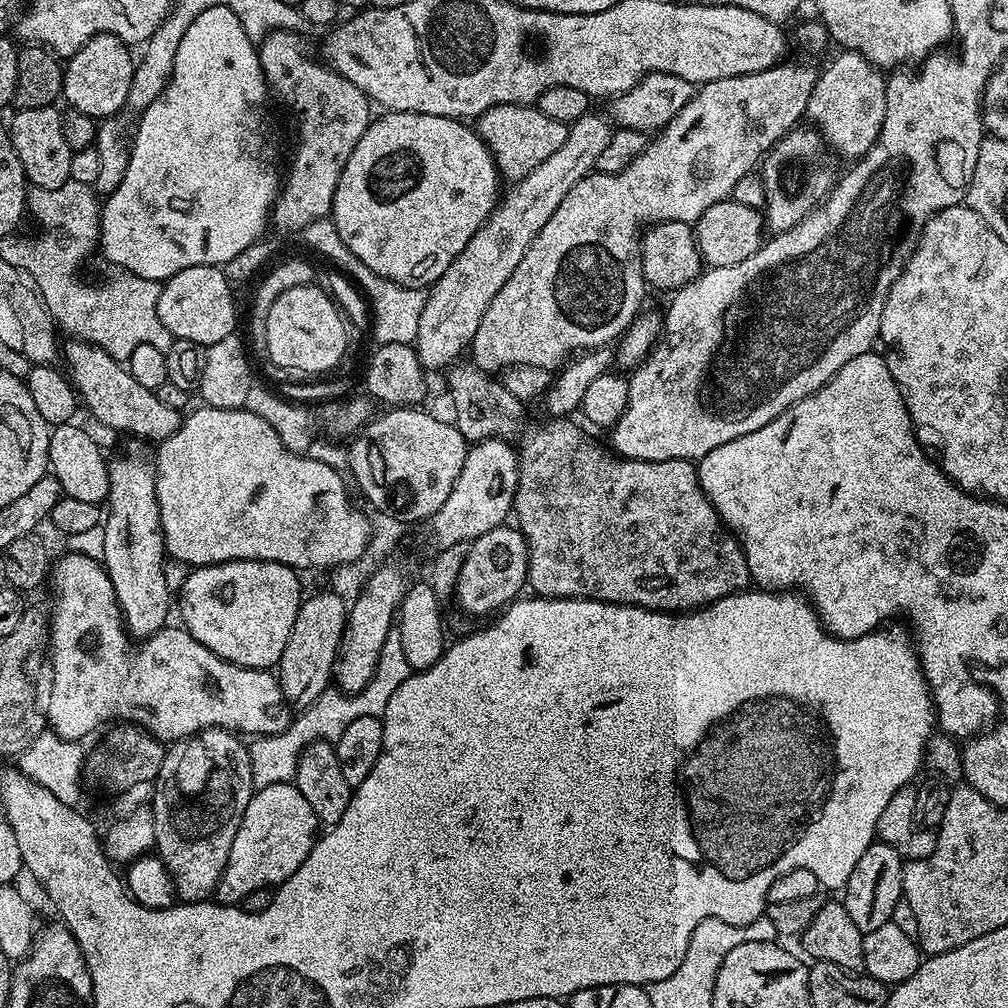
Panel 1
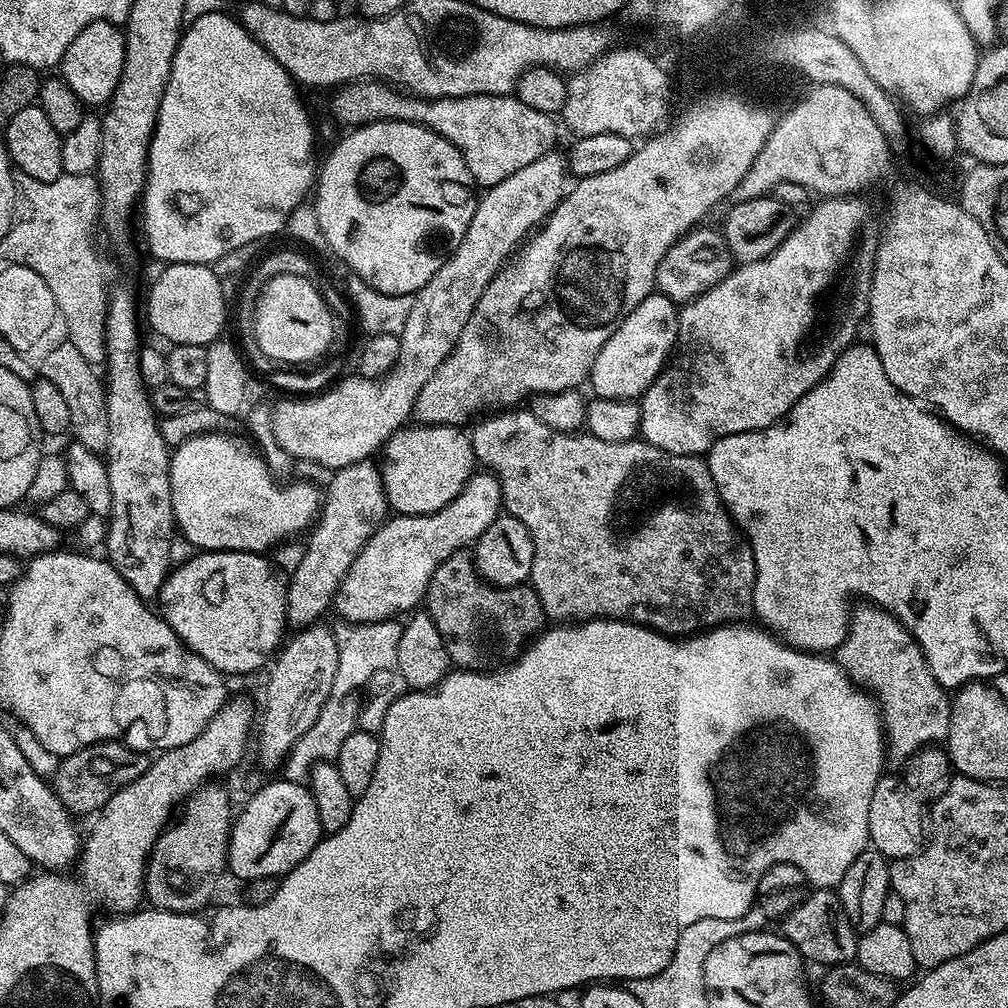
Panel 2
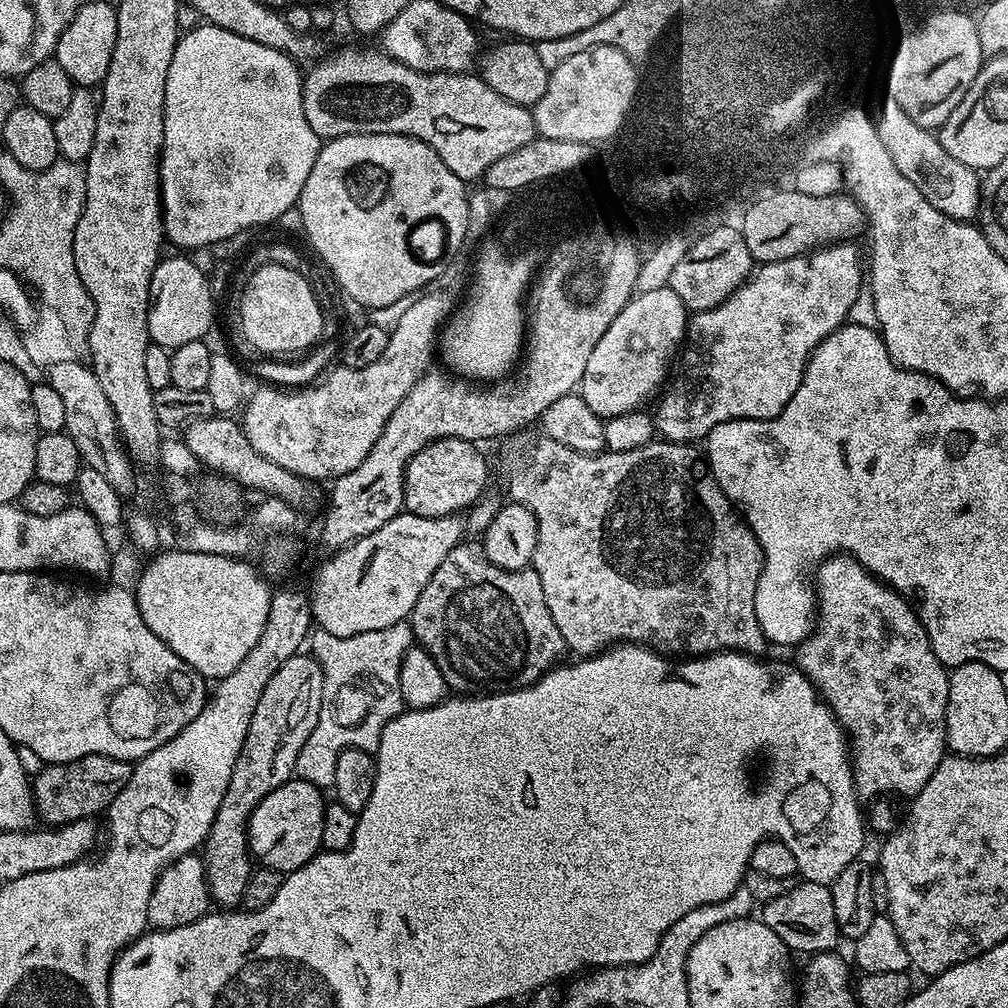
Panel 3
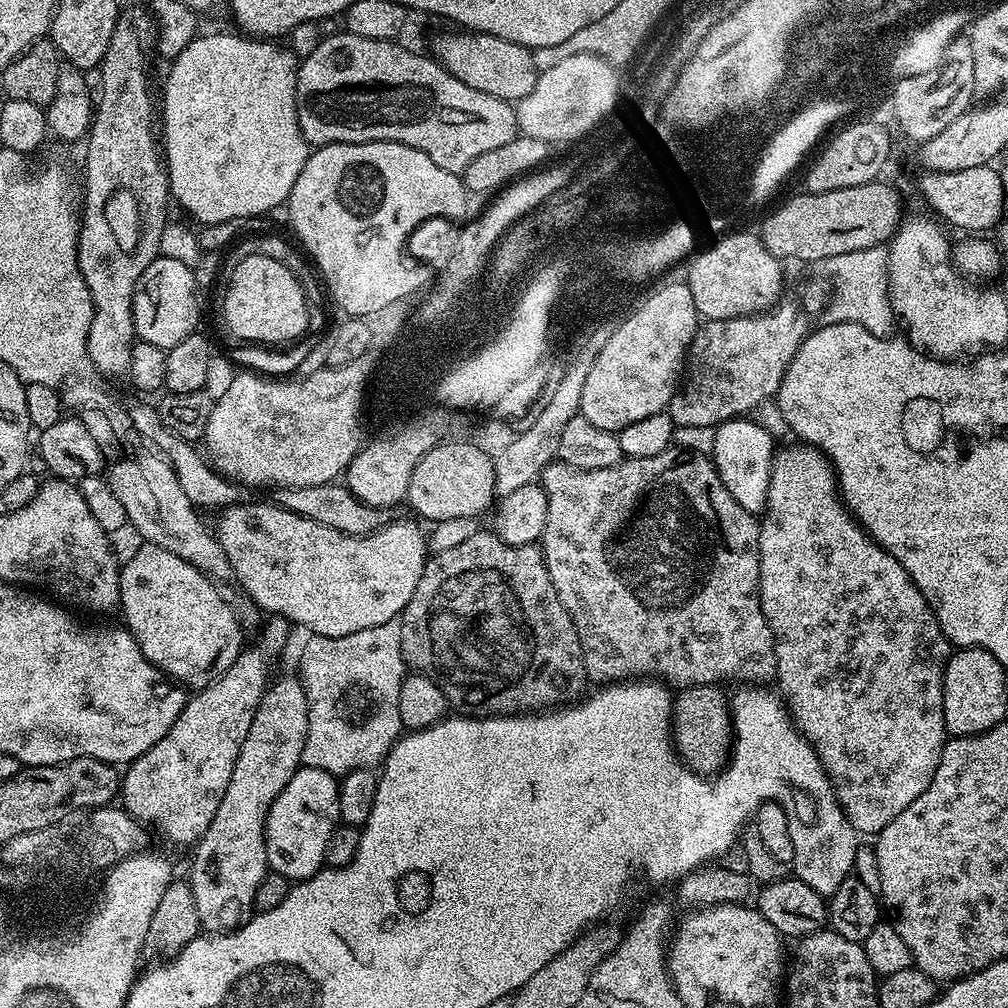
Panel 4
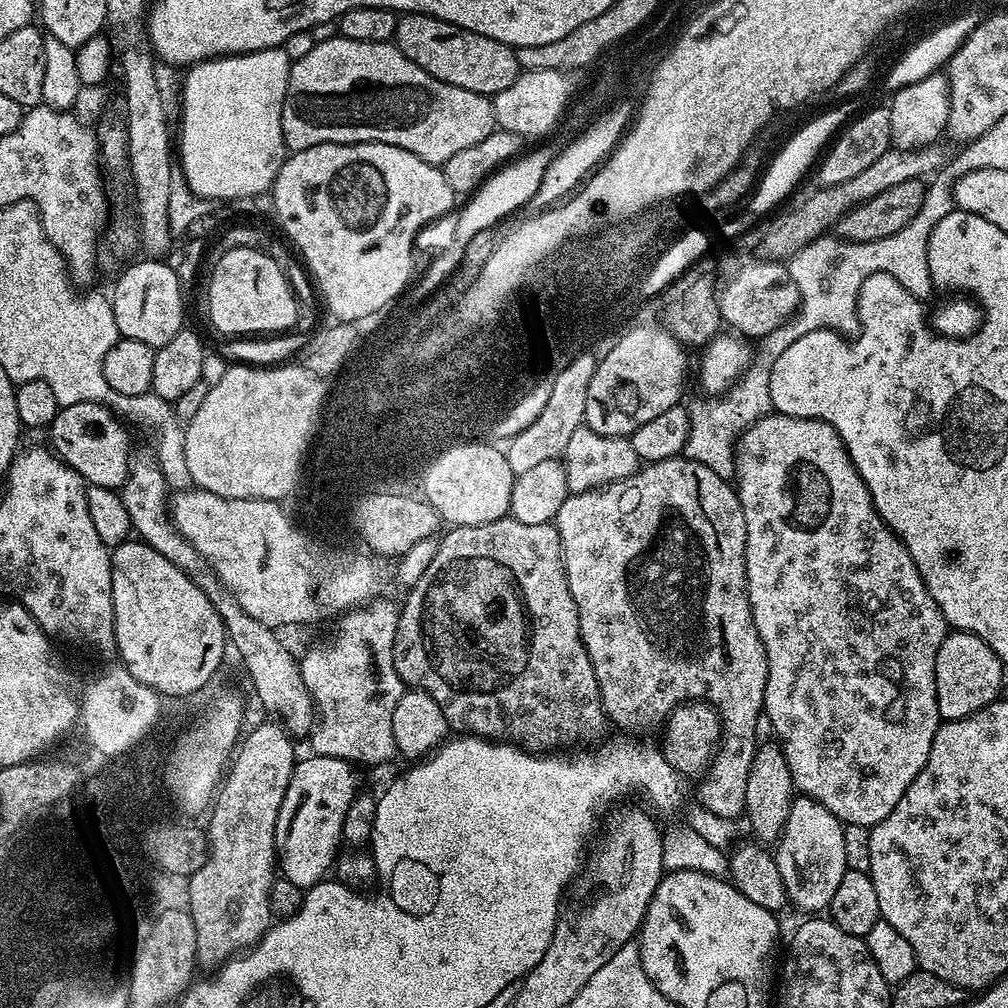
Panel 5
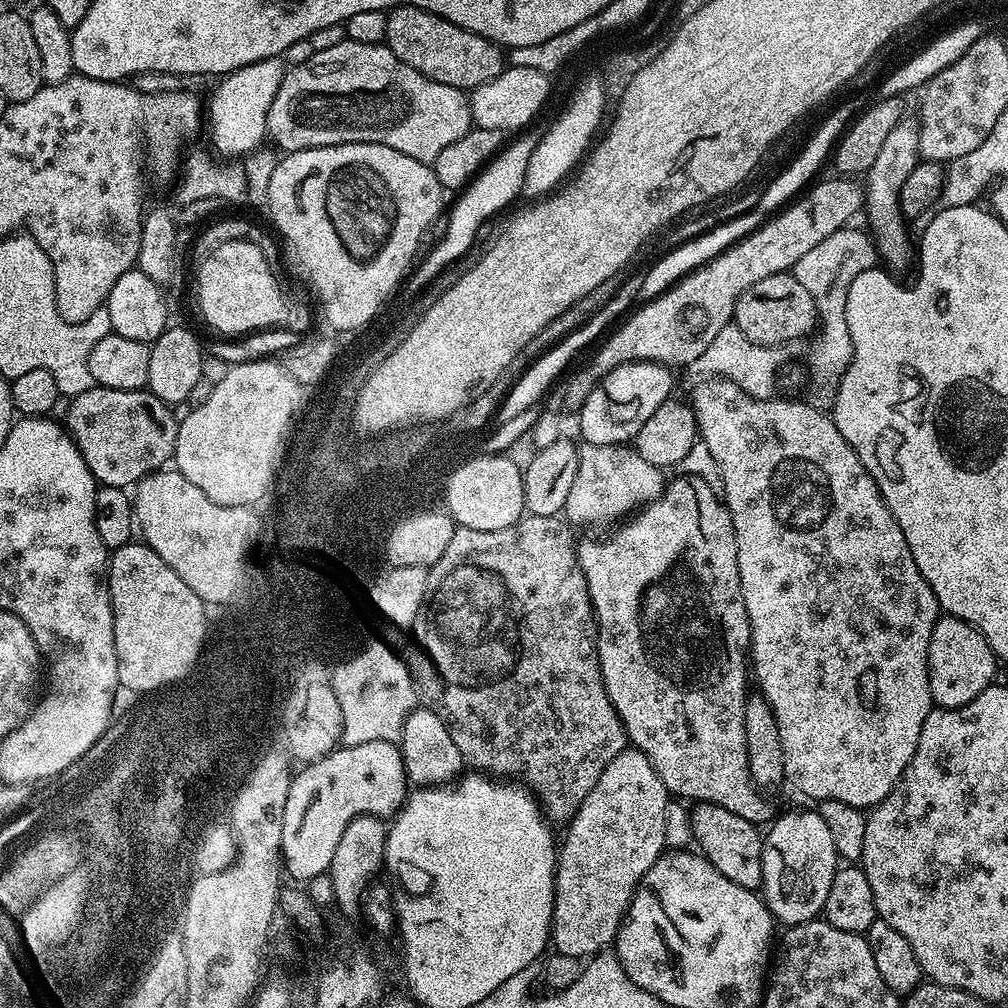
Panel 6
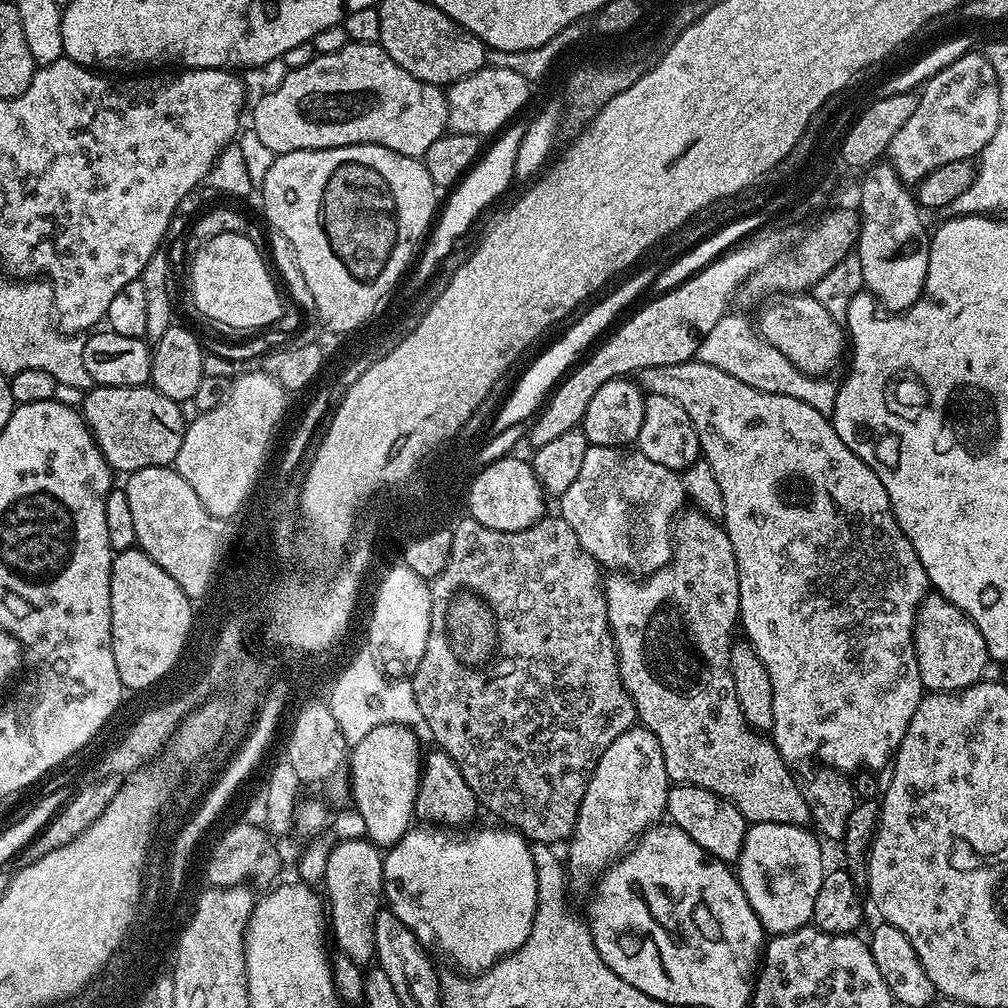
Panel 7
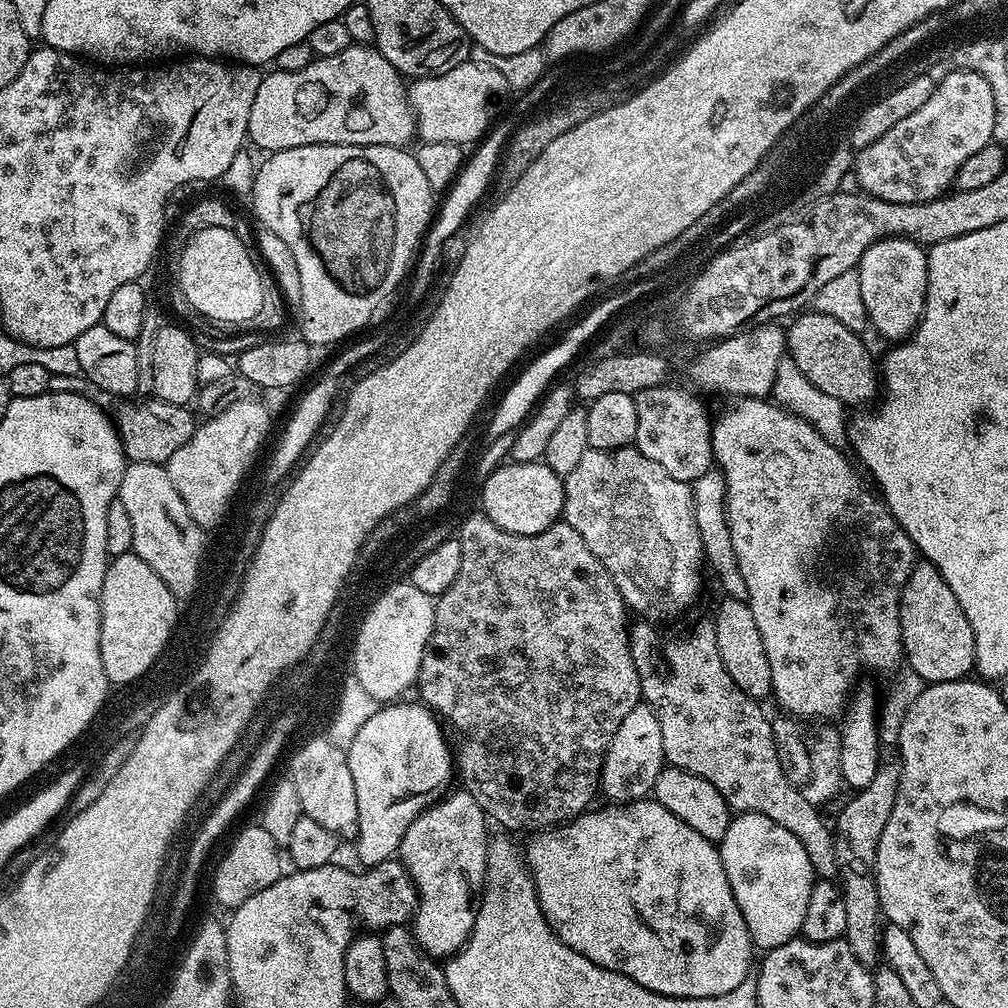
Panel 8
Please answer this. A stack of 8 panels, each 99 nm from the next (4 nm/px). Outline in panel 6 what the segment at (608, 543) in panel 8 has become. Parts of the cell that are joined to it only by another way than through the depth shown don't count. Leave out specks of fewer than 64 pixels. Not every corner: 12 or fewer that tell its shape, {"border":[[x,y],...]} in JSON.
{"border":[[581,443],[563,515],[611,525],[664,492],[635,447]]}

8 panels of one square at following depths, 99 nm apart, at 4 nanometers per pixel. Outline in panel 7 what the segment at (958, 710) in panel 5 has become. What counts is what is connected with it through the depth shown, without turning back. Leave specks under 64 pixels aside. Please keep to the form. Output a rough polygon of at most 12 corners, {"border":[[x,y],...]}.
{"border":[[924,597],[914,650],[928,692],[961,692],[990,665],[982,630]]}

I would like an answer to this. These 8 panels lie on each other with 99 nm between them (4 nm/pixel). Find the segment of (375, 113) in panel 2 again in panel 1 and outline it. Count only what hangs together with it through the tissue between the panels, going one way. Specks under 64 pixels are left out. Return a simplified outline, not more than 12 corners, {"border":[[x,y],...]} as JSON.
{"border":[[526,104],[494,106],[478,131],[505,181],[566,142],[569,125]]}

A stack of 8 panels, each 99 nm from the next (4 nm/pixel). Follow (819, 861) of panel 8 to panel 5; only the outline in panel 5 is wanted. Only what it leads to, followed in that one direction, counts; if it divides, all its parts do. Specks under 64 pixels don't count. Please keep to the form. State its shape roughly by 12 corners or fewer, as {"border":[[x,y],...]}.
{"border":[[685,456],[555,521],[604,714],[720,716],[745,815],[766,694],[736,489]]}

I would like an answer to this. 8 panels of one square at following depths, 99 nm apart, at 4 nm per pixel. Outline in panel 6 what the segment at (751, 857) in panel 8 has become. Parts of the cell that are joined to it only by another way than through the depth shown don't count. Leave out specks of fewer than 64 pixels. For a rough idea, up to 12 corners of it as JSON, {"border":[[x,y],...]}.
{"border":[[819,811],[763,833],[762,899],[791,926],[823,913],[838,857]]}

